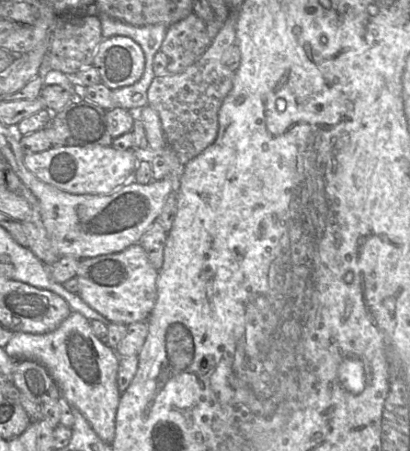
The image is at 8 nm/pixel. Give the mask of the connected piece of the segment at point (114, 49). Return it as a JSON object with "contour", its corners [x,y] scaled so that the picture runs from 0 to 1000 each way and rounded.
{"contour":[[[273,80],[244,93],[224,149],[244,166],[246,186],[276,200],[332,184],[356,144],[344,102],[312,80]]]}

